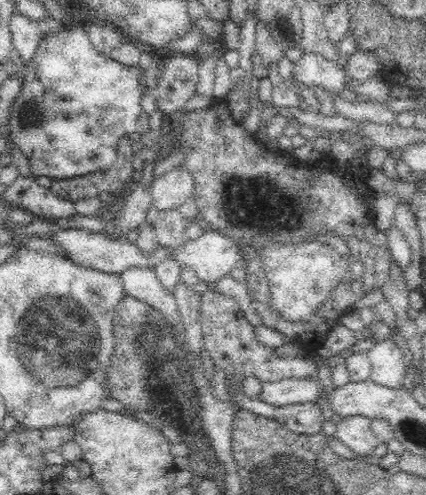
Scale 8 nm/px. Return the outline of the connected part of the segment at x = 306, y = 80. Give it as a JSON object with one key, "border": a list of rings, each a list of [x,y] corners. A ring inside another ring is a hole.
{"border":[[[310,52],[303,55],[299,63],[294,63],[293,76],[299,85],[305,85],[312,91],[317,86],[329,93],[339,93],[349,84],[348,78],[335,63]]]}

